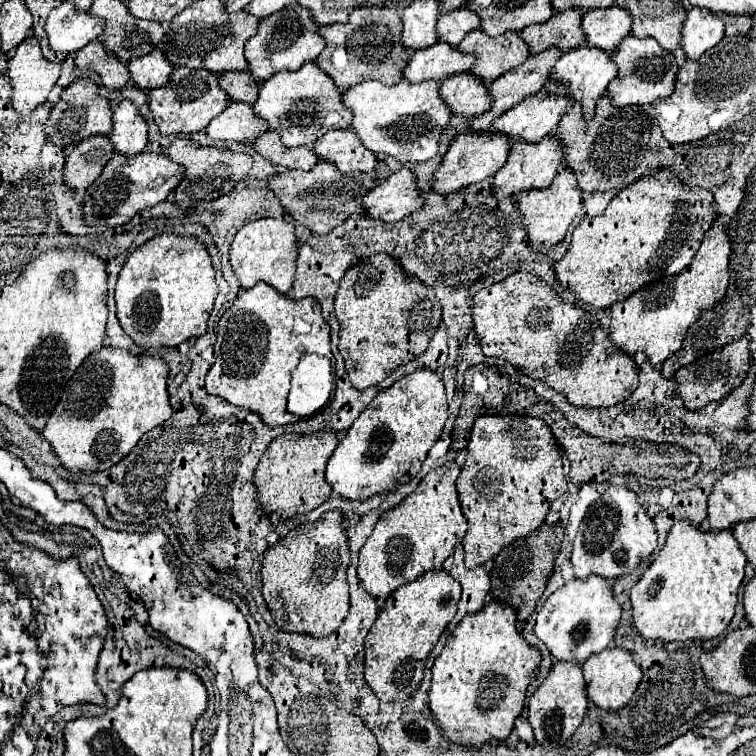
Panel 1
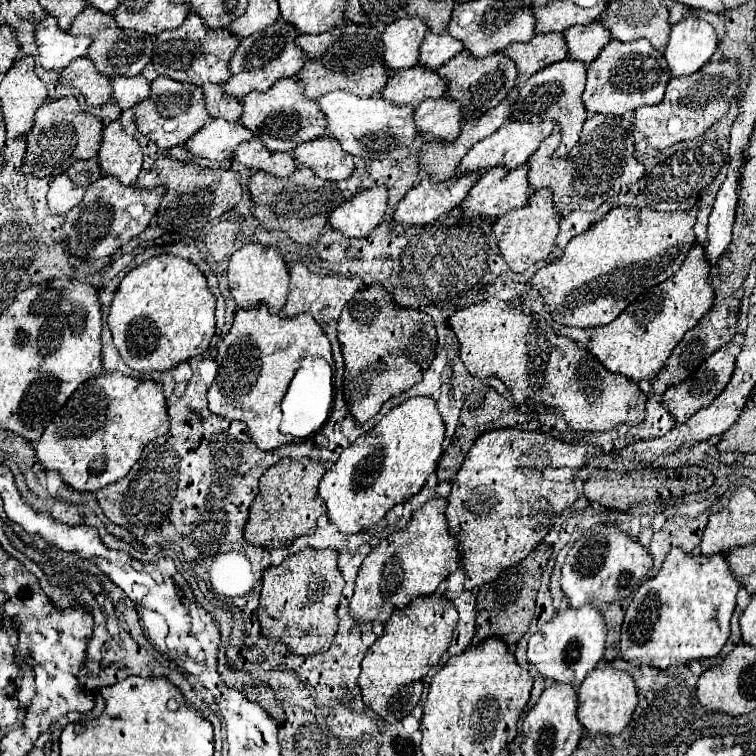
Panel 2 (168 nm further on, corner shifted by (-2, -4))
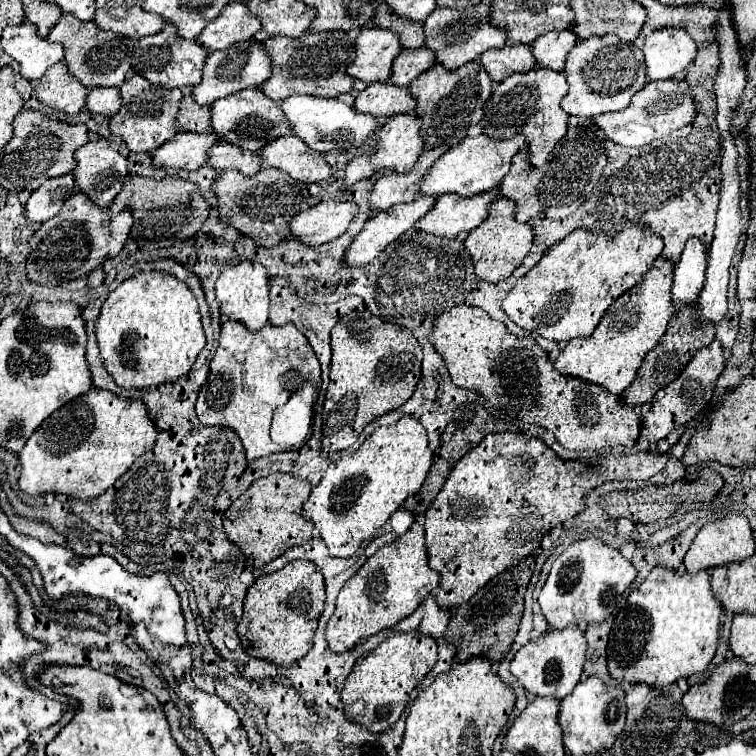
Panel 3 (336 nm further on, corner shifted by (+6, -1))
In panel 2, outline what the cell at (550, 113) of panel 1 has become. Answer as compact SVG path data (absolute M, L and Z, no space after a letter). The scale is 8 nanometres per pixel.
M552 120L550 122L540 122L540 124L528 124L528 122L510 122L510 124L502 124L492 136L476 142L466 156L460 160L458 168L456 168L456 178L464 176L464 174L472 174L478 170L490 170L494 166L504 166L506 170L514 170L522 164L528 162L528 156L532 156L532 152L536 152L538 144L548 138L554 130Z

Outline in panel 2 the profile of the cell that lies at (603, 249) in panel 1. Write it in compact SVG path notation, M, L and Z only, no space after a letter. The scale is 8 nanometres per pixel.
M614 208L596 226L572 238L556 262L532 276L530 286L540 292L554 322L574 328L606 326L644 290L668 280L680 268L694 244L694 222L696 208L692 212Z

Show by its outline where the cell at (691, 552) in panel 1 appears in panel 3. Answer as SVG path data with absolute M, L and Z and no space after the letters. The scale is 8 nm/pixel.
M656 565L652 573L642 581L642 585L630 591L626 607L620 609L614 619L610 641L608 641L608 669L610 675L622 683L648 683L650 687L662 687L678 681L680 677L692 677L704 673L708 663L716 653L718 633L720 633L720 613L722 605L716 601L716 595L710 589L710 575L704 569L702 573L690 575L684 569L664 569Z

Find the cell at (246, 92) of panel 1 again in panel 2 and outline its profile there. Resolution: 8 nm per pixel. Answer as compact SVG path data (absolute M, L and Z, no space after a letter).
M204 84L204 104L212 118L222 118L228 122L236 122L240 116L240 102L232 100L230 96L224 96L222 86L218 84Z

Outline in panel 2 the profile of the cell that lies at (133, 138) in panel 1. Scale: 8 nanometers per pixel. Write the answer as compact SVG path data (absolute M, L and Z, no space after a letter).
M112 122L102 132L98 164L104 176L114 176L120 184L134 184L142 170L142 148L128 136L120 122Z

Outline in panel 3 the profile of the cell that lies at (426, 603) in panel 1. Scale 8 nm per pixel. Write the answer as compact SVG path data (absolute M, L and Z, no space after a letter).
M394 631L394 635L386 637L374 651L360 657L352 667L352 673L346 677L342 689L346 717L374 733L394 725L406 707L412 689L418 687L426 673L434 667L438 657L436 647L434 637L424 637L418 631Z

